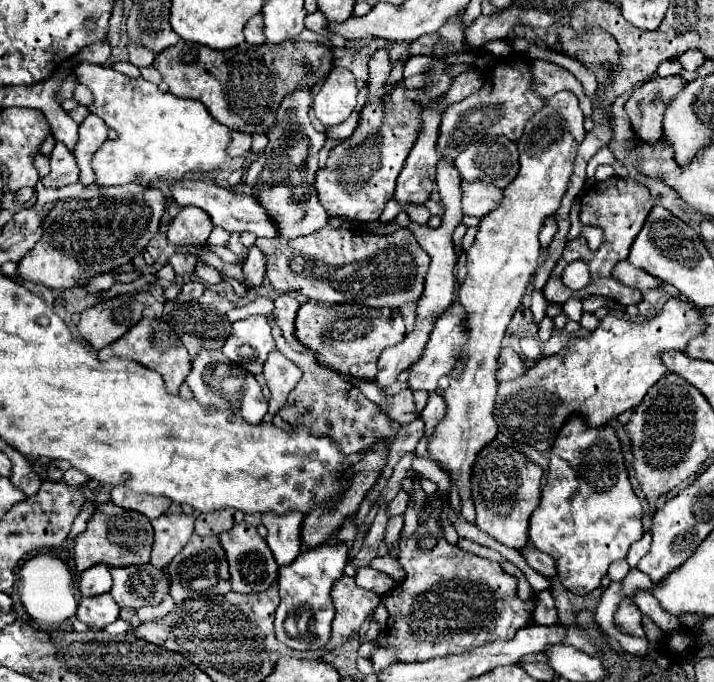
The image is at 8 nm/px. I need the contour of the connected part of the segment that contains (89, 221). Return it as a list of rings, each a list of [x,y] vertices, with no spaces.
[[[147,190],[145,194],[123,196],[123,198],[93,198],[93,200],[67,200],[57,202],[53,210],[43,220],[43,238],[33,246],[33,250],[21,258],[17,264],[17,276],[41,284],[53,290],[85,286],[93,276],[115,270],[131,262],[157,232],[161,216],[165,212],[165,196],[159,190]]]

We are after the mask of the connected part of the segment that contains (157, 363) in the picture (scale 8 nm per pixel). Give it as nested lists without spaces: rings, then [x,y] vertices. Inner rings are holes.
[[[157,318],[139,320],[139,326],[133,326],[123,338],[119,338],[119,342],[113,342],[111,346],[105,346],[103,350],[99,350],[99,360],[109,360],[111,356],[135,360],[157,370],[163,376],[165,386],[171,394],[179,392],[179,386],[185,382],[187,374],[191,372],[191,356],[187,354],[187,348],[183,346],[183,342],[179,342],[179,336],[175,334],[175,330],[171,330],[169,324]]]

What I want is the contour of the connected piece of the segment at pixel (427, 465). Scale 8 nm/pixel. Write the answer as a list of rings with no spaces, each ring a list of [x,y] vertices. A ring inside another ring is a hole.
[[[415,458],[415,460],[413,460],[413,470],[419,472],[421,476],[429,478],[431,482],[435,482],[437,488],[443,488],[445,492],[449,492],[449,478],[447,478],[447,474],[445,474],[433,460]]]

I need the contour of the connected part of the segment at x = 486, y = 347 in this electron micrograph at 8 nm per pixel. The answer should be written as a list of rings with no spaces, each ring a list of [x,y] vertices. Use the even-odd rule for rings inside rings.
[[[557,92],[545,106],[527,122],[519,146],[519,174],[503,190],[505,198],[499,208],[483,216],[479,224],[479,234],[473,246],[465,252],[467,256],[467,280],[461,284],[459,302],[463,302],[467,312],[469,342],[459,352],[457,364],[451,370],[451,384],[443,394],[447,404],[447,414],[443,422],[435,428],[429,440],[429,454],[451,470],[461,496],[461,516],[475,524],[475,506],[471,502],[471,466],[477,452],[487,446],[497,434],[495,422],[495,394],[497,394],[497,356],[501,350],[501,338],[521,298],[527,284],[537,270],[539,258],[539,230],[545,218],[555,216],[561,206],[561,198],[567,190],[569,178],[573,174],[573,162],[577,154],[577,144],[585,138],[583,112],[573,92]]]

